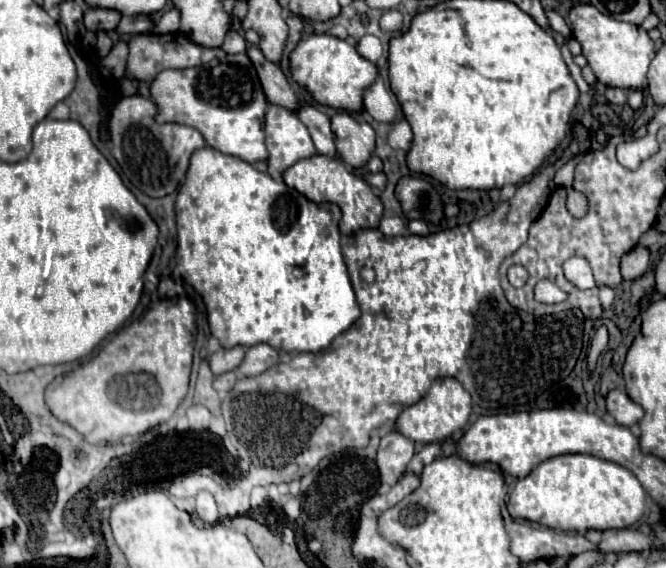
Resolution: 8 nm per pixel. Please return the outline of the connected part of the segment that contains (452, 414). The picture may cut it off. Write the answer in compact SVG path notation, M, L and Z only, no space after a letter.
M443 378L443 380L435 380L427 392L427 396L423 396L423 400L419 400L413 406L407 406L397 422L395 422L395 430L407 438L411 438L413 442L421 442L421 444L429 444L429 442L443 442L445 438L449 438L455 430L463 428L469 420L471 414L471 396L463 390L461 382L457 382L455 378Z

